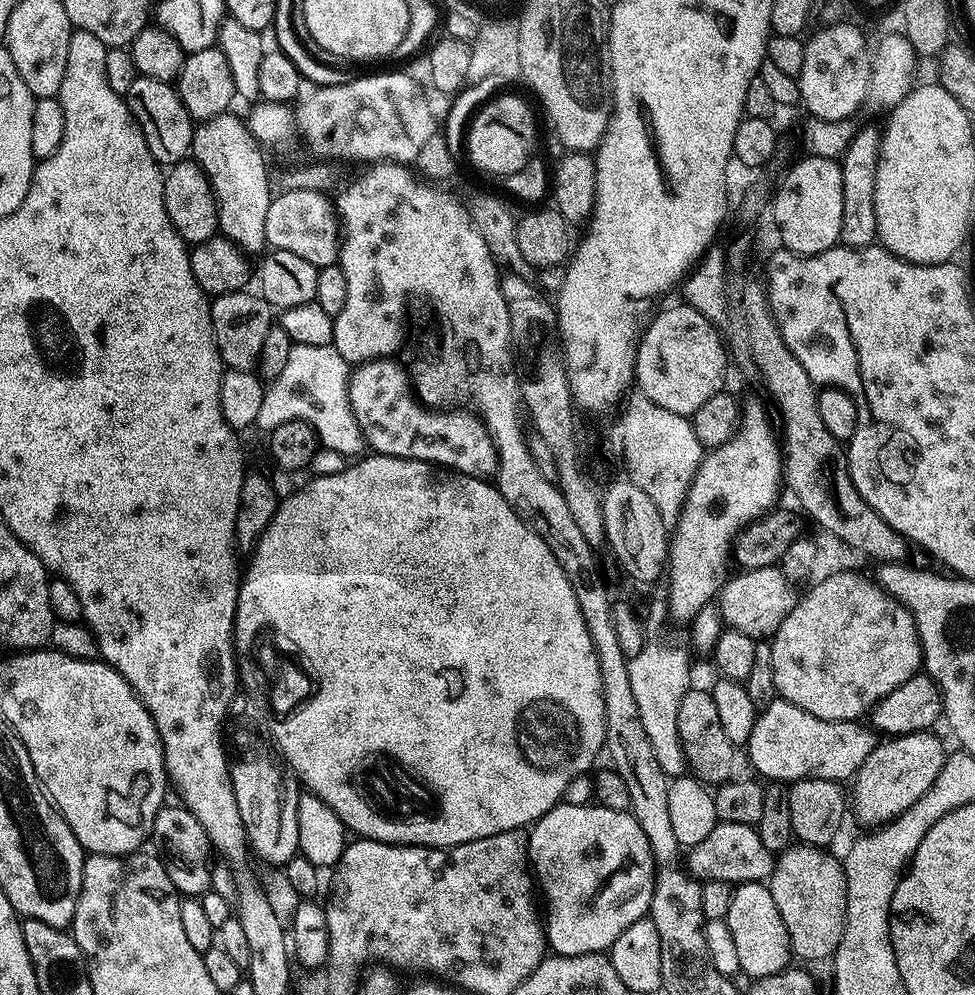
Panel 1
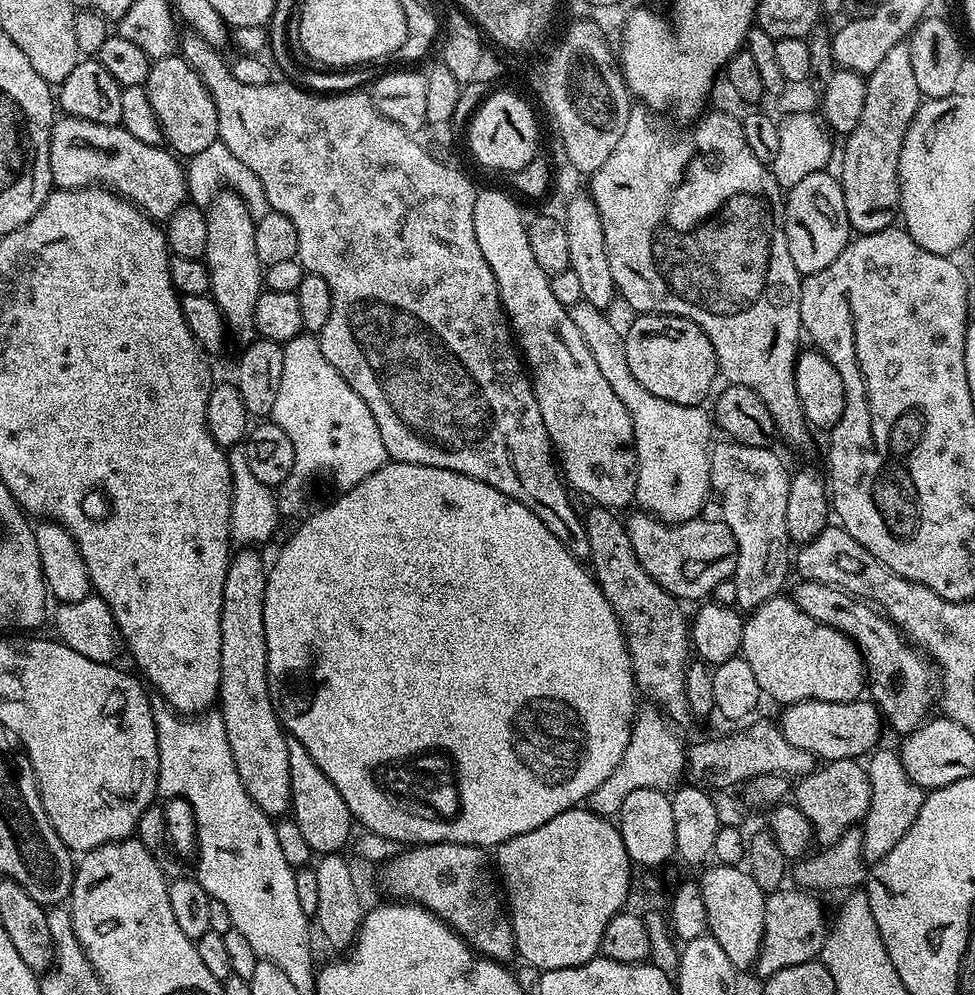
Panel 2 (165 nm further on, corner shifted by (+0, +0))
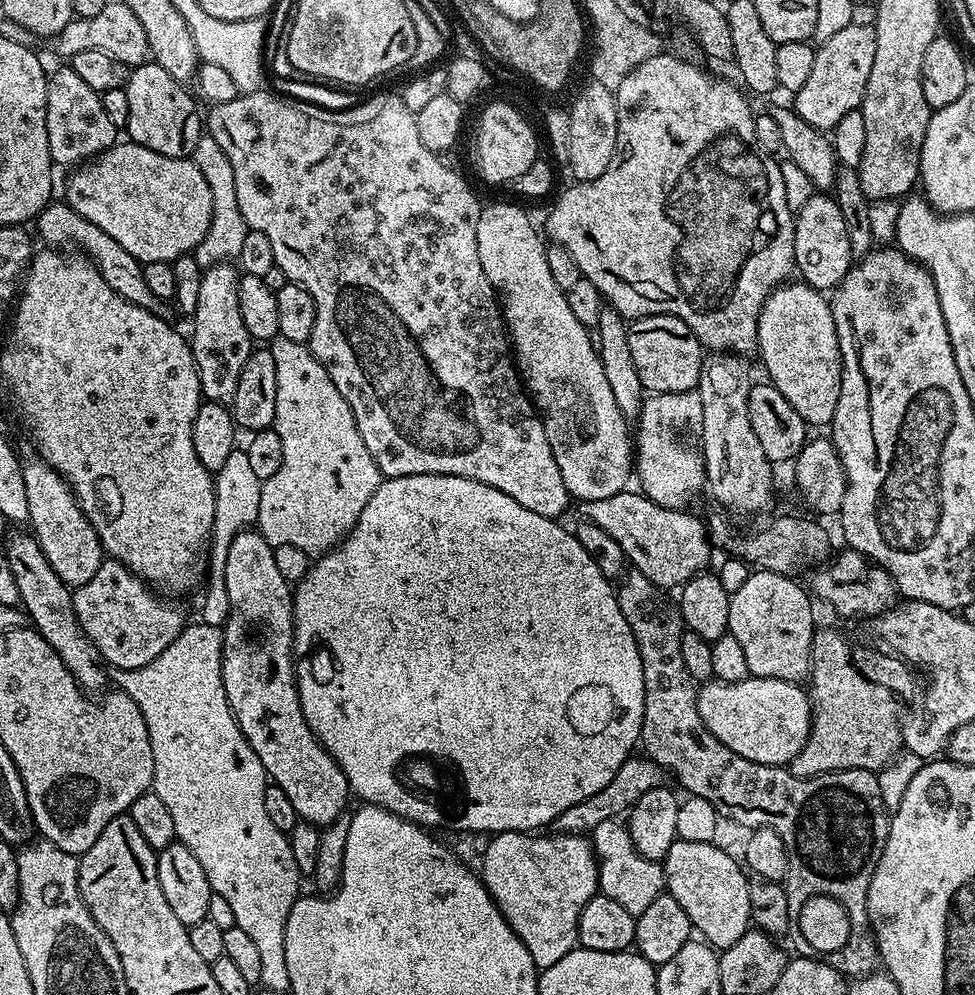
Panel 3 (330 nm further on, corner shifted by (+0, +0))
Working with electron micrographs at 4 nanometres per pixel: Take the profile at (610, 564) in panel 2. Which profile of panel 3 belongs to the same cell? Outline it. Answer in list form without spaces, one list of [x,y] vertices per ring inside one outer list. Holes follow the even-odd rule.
[[[629,567],[620,576],[615,589],[616,601],[622,610],[622,618],[630,625],[634,642],[638,642],[638,654],[642,658],[642,678],[644,679],[644,713],[640,727],[639,743],[644,744],[643,755],[664,768],[665,773],[676,775],[676,780],[689,796],[706,798],[725,821],[733,820],[744,830],[769,828],[782,838],[788,851],[788,874],[782,885],[789,898],[789,914],[792,918],[802,914],[802,906],[815,896],[829,896],[842,906],[850,918],[850,938],[840,952],[831,952],[826,963],[834,966],[845,978],[859,978],[877,971],[877,950],[873,933],[868,923],[868,891],[870,878],[882,858],[882,850],[888,837],[889,809],[882,802],[882,790],[878,786],[878,775],[866,770],[851,768],[827,772],[821,776],[796,776],[787,767],[774,764],[750,762],[734,754],[702,722],[696,709],[697,685],[682,662],[682,634],[685,632],[684,619],[675,603],[667,600],[665,593],[656,587],[646,574]]]

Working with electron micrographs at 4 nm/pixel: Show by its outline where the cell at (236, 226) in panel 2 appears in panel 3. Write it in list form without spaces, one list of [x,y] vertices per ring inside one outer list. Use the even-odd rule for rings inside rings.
[[[232,262],[203,269],[198,306],[190,317],[190,343],[194,366],[198,370],[200,394],[204,400],[219,404],[231,405],[234,390],[238,390],[238,374],[242,374],[242,366],[246,366],[246,358],[254,350],[252,336],[242,322],[242,310],[238,310],[240,277],[237,265]]]

